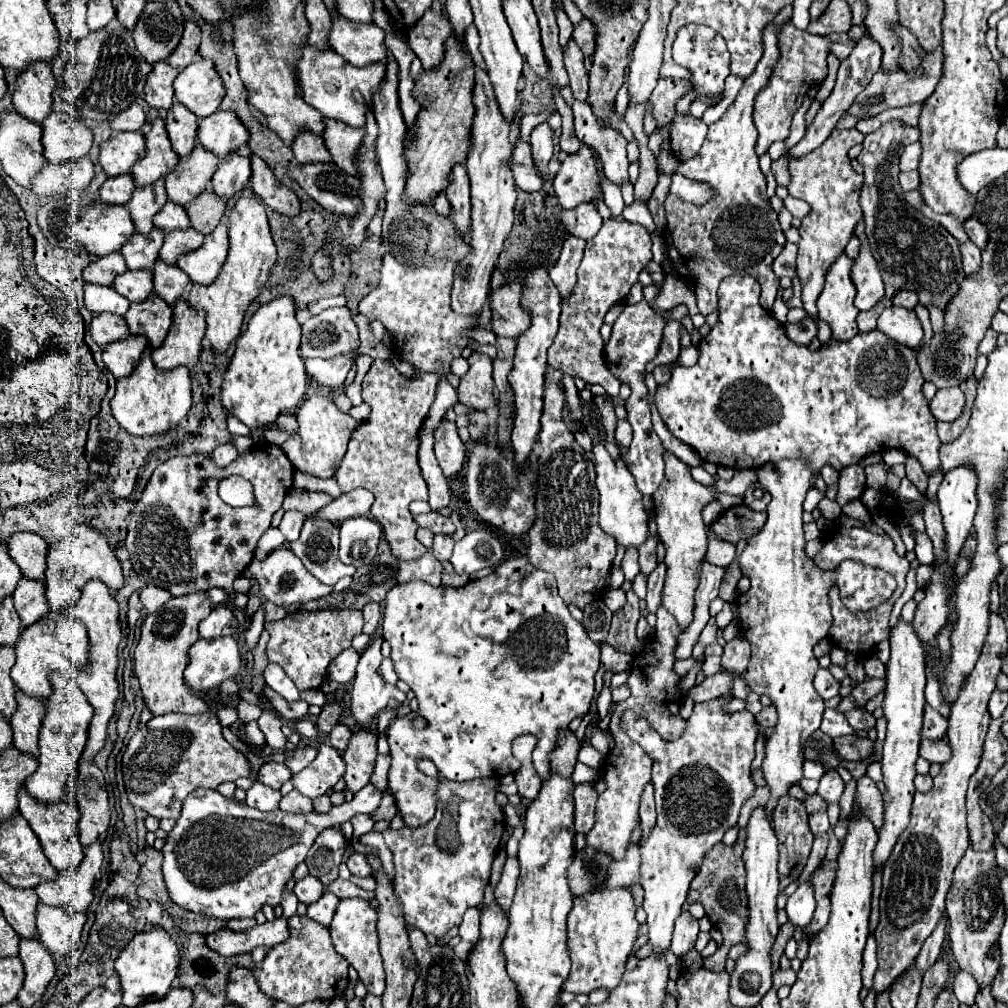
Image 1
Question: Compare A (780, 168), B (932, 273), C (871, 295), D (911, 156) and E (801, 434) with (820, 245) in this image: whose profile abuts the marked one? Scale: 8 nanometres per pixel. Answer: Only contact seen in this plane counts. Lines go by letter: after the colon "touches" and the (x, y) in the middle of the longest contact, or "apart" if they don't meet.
A: touches (789, 174)
B: touches (859, 196)
C: touches (856, 224)
D: apart
E: touches (792, 339)

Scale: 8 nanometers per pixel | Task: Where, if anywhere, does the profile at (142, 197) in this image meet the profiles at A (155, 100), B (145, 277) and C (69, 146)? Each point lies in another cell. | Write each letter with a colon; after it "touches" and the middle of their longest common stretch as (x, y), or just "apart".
A: apart
B: apart
C: apart

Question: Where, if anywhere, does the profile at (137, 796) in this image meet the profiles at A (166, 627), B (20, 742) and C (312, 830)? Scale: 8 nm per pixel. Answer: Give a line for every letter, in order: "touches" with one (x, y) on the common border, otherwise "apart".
A: touches (185, 713)
B: apart
C: touches (188, 795)

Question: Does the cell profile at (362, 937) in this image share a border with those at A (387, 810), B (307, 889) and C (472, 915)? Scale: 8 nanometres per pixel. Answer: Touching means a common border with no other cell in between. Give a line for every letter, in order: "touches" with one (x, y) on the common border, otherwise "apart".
A: apart
B: apart
C: apart

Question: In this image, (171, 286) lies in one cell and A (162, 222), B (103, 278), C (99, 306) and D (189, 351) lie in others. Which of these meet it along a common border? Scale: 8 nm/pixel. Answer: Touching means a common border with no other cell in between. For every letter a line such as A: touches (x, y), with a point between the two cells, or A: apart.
A: apart
B: apart
C: apart
D: touches (177, 301)

